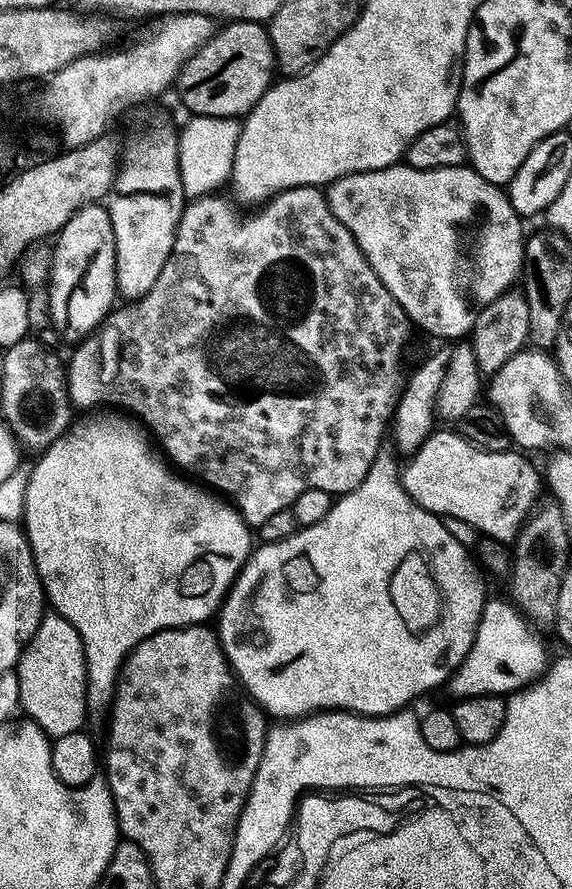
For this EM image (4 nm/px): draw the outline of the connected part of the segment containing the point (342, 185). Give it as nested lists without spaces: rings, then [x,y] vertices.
[[[397,162],[382,170],[346,174],[335,180],[334,183],[327,185],[326,195],[334,218],[338,218],[338,222],[342,222],[342,226],[346,226],[346,230],[350,230],[350,234],[356,240],[362,254],[370,262],[374,274],[378,274],[382,286],[386,286],[386,290],[390,290],[390,294],[394,294],[394,298],[404,308],[404,313],[407,314],[409,321],[415,327],[417,324],[422,331],[437,336],[440,342],[456,342],[467,337],[472,331],[476,315],[480,313],[480,309],[485,308],[490,302],[494,302],[494,298],[498,298],[502,293],[509,291],[515,285],[512,284],[515,280],[517,283],[521,279],[526,239],[526,231],[524,232],[523,226],[520,225],[523,224],[522,217],[514,210],[507,191],[501,185],[486,182],[486,178],[478,175],[471,166],[418,170],[408,167],[407,163]]]

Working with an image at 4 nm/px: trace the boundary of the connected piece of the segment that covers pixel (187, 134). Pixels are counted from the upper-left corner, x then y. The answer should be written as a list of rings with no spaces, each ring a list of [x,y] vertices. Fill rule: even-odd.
[[[192,116],[184,129],[179,129],[180,177],[185,197],[207,196],[229,183],[234,150],[238,146],[241,121],[227,116]]]

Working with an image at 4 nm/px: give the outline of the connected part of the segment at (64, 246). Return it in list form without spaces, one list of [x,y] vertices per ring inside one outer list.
[[[99,203],[88,204],[67,219],[60,228],[56,244],[51,245],[52,270],[46,285],[48,316],[61,341],[79,342],[99,328],[118,300],[114,226],[107,207]]]

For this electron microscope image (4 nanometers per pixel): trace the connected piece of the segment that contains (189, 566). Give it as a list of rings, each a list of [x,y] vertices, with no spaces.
[[[92,410],[81,416],[84,417],[81,420],[80,417],[73,419],[68,431],[62,433],[49,448],[39,453],[37,460],[40,461],[36,465],[31,465],[22,527],[24,535],[30,542],[30,550],[34,554],[36,573],[44,586],[45,597],[49,601],[60,600],[64,608],[72,608],[67,610],[66,616],[73,622],[79,621],[80,612],[76,608],[84,608],[84,625],[81,623],[78,629],[84,643],[85,662],[88,665],[87,711],[94,714],[94,712],[107,713],[111,709],[112,699],[116,696],[116,679],[120,676],[120,667],[141,642],[162,631],[163,628],[186,628],[189,624],[204,624],[211,616],[213,619],[217,615],[229,588],[252,555],[254,543],[252,544],[252,536],[248,533],[251,532],[249,525],[244,523],[231,503],[169,467],[165,457],[154,447],[149,433],[139,420],[120,410]]]

